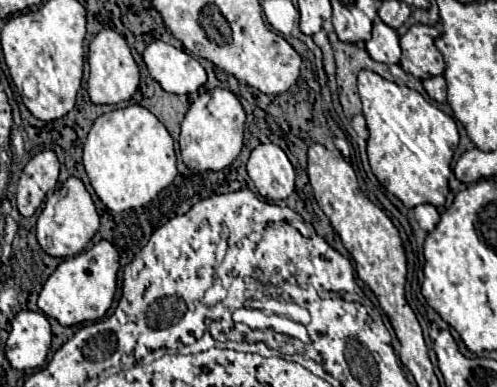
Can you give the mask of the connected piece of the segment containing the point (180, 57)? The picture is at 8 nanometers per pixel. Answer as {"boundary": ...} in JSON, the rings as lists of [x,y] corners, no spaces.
{"boundary":[[[153,40],[145,48],[143,60],[165,92],[193,94],[207,82],[203,66],[193,56],[161,40]]]}

